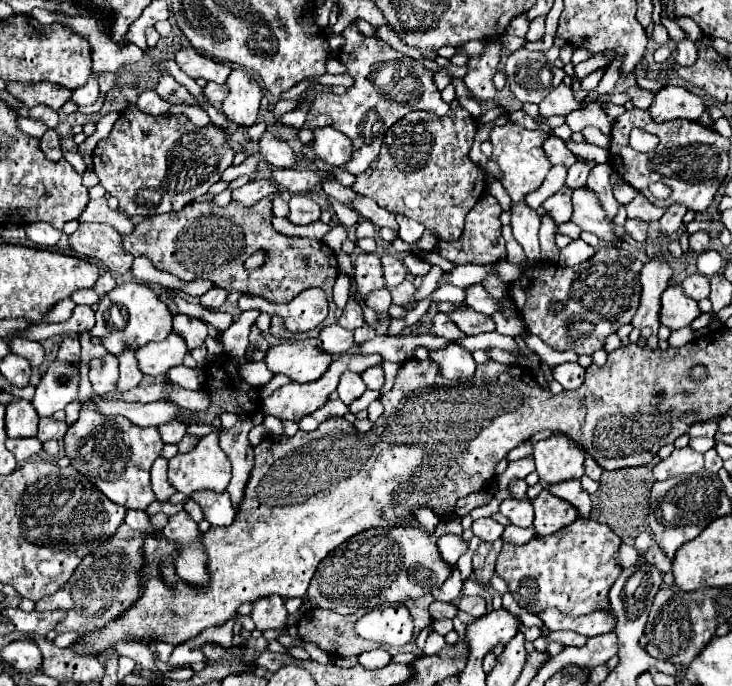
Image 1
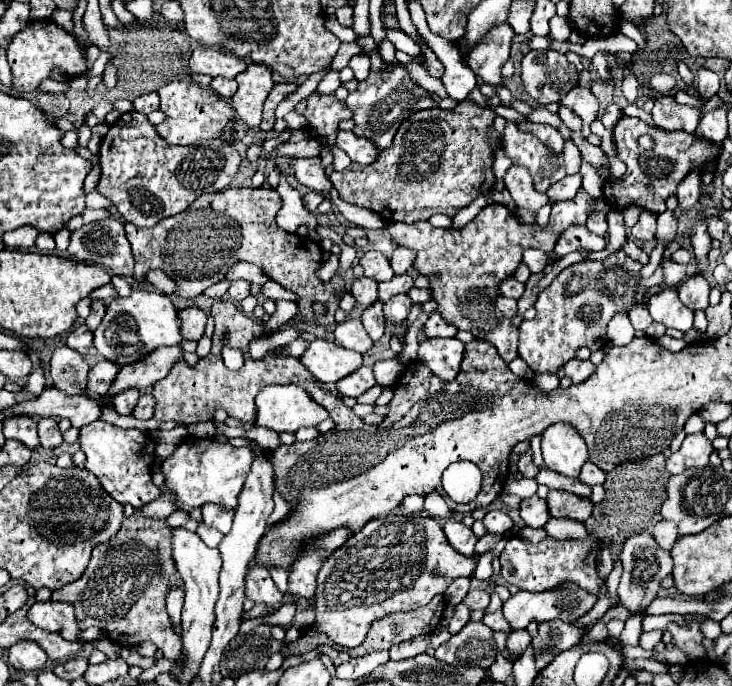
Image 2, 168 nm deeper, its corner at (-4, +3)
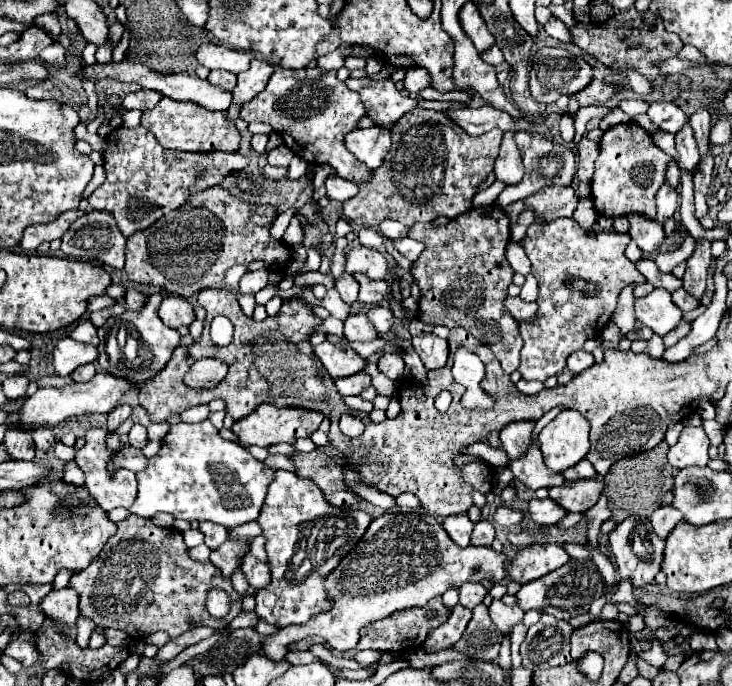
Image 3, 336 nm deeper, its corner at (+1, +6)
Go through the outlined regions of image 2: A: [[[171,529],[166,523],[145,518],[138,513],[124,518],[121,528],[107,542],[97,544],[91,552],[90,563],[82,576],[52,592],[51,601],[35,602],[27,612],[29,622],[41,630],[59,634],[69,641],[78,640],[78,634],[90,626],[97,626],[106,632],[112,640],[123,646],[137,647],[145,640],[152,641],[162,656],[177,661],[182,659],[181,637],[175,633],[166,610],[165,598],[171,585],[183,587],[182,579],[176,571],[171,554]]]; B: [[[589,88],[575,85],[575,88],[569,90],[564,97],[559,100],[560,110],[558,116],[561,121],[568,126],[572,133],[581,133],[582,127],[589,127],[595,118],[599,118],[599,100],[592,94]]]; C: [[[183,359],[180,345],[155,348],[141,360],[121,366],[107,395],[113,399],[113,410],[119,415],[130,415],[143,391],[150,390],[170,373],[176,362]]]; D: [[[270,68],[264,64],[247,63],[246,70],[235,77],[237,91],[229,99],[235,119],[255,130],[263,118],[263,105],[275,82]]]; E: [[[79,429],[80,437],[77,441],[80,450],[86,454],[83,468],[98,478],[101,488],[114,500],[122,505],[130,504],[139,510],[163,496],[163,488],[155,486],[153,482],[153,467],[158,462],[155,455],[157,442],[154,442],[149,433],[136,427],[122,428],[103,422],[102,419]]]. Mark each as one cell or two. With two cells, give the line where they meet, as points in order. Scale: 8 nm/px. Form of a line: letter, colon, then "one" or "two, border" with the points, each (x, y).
A: two, border (51, 601), (66, 601), (73, 607), (75, 620), (80, 631)
B: two, border (560, 106), (564, 105), (571, 109), (582, 121), (583, 126)
C: two, border (141, 392), (134, 387), (128, 387), (111, 397)
D: one
E: one

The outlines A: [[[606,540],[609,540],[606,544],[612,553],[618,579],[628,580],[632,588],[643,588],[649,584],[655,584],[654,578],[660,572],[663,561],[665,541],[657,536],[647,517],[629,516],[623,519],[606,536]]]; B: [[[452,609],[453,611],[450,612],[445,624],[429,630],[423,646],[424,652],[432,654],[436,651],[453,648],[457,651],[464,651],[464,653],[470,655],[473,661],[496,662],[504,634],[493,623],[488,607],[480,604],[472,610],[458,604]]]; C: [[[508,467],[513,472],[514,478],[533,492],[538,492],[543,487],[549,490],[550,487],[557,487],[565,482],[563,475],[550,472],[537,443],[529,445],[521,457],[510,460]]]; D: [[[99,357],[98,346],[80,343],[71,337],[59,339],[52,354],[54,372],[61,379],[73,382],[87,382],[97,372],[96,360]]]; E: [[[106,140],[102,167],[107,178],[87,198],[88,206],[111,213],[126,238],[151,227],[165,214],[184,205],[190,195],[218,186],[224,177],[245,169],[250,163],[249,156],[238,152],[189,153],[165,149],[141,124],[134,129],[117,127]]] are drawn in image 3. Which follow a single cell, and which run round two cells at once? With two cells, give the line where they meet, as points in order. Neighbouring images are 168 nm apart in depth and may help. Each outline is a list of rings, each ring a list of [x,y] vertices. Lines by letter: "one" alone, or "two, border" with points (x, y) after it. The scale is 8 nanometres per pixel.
A: one
B: two, border (472, 610), (469, 622), (453, 647)
C: one
D: two, border (95, 362), (92, 361), (79, 365), (68, 376), (69, 378)
E: one

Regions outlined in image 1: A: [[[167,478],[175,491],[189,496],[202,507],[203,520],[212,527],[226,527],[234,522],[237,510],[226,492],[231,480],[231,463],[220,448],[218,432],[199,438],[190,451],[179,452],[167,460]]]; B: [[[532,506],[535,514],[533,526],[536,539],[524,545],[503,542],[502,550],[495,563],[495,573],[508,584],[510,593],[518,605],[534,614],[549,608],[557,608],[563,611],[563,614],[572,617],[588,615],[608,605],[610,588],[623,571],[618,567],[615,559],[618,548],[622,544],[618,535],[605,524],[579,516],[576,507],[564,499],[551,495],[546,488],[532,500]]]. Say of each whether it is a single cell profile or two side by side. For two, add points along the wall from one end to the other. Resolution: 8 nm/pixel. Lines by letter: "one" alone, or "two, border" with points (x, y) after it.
A: two, border (225, 492), (215, 493), (212, 490), (196, 490), (190, 497)
B: two, border (579, 517), (567, 526), (553, 533), (539, 536), (536, 539)

